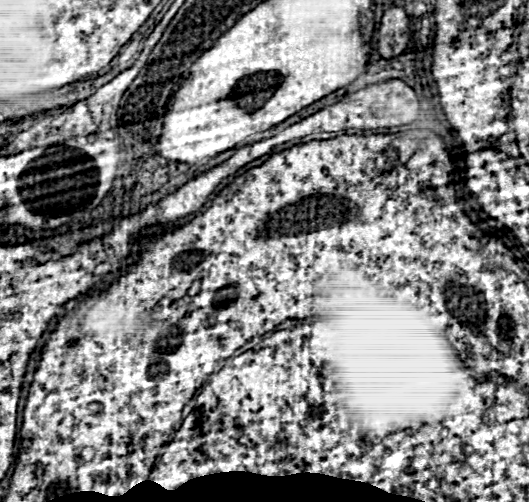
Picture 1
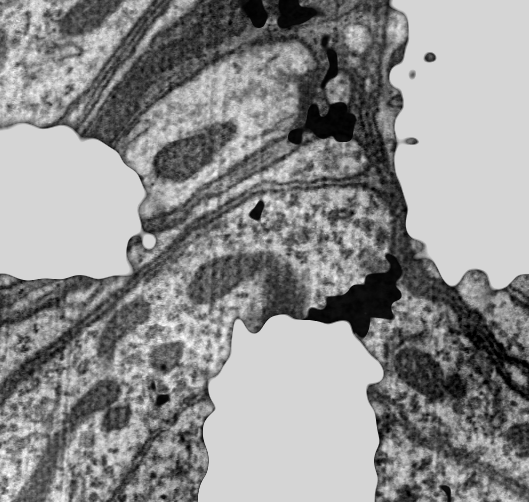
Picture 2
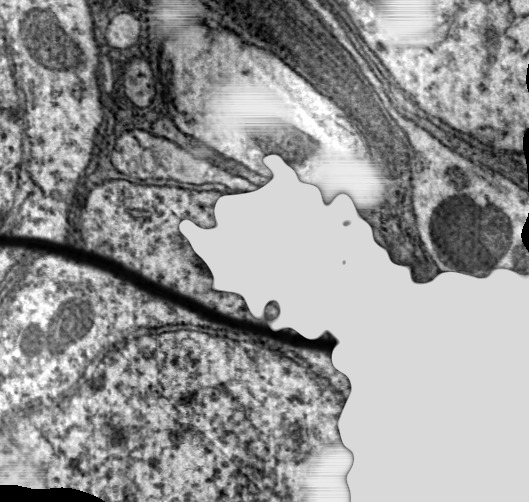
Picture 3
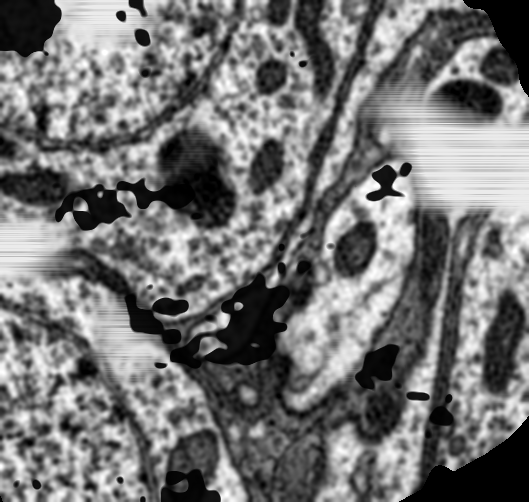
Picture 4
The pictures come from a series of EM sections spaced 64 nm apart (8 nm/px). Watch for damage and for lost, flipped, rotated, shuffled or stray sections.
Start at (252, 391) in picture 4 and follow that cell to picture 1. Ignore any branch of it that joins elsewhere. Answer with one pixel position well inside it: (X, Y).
(393, 35)

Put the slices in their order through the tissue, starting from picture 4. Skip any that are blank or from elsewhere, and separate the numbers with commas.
4, 2, 3, 1

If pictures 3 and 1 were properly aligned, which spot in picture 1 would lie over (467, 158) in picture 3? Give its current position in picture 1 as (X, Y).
(62, 114)

